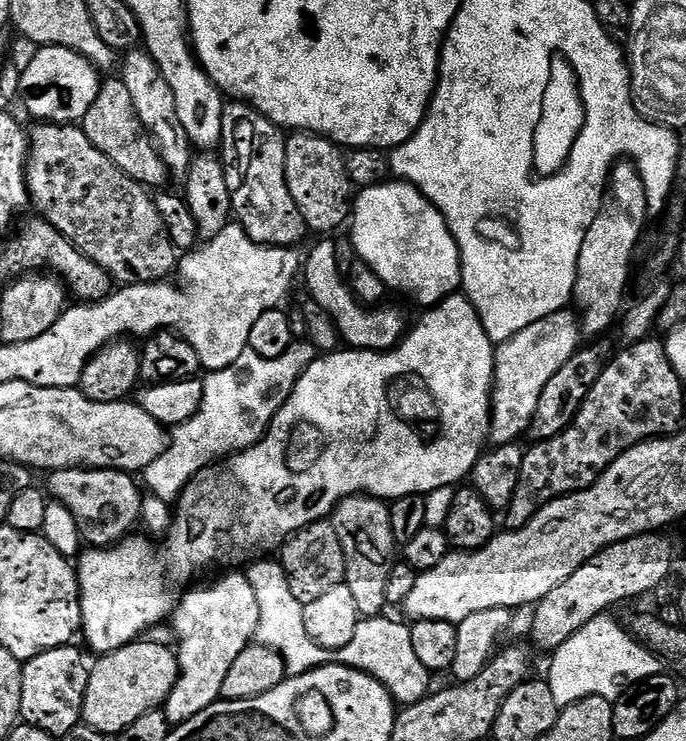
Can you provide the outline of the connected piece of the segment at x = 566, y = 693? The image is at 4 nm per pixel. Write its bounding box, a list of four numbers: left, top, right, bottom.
[546,614,661,708]

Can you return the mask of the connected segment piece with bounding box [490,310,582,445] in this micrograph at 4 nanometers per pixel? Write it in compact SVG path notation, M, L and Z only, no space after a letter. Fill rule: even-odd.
M572 310L555 312L526 330L518 330L514 338L499 341L496 350L496 375L492 382L492 427L490 440L493 445L511 444L532 427L532 417L538 410L542 389L582 344L582 329L577 313Z

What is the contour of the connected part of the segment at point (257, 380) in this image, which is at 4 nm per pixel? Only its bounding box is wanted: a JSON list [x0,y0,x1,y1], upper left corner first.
[143,342,317,502]

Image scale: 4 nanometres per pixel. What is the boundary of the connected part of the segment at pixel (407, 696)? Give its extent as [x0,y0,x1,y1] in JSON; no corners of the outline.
[338,614,430,705]

